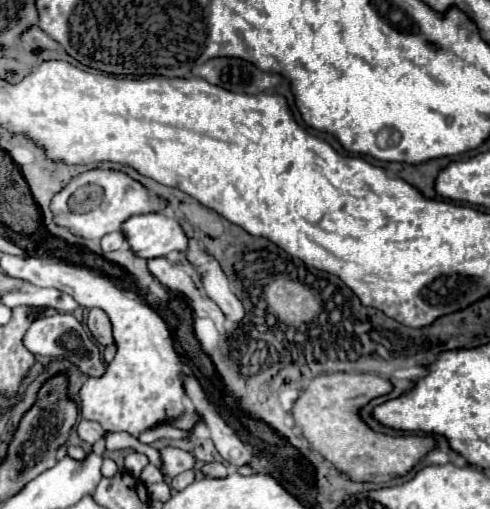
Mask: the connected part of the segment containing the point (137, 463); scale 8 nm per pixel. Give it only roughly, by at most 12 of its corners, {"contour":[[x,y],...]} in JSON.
{"contour":[[130,452],[124,458],[124,468],[134,478],[148,464],[140,452]]}

